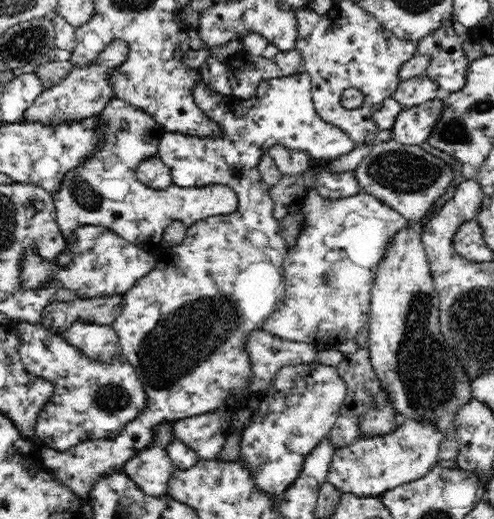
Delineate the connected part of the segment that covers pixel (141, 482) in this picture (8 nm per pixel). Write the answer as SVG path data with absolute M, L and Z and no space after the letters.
M154 444L126 461L122 472L144 495L159 498L168 494L168 481L175 469L165 447Z

